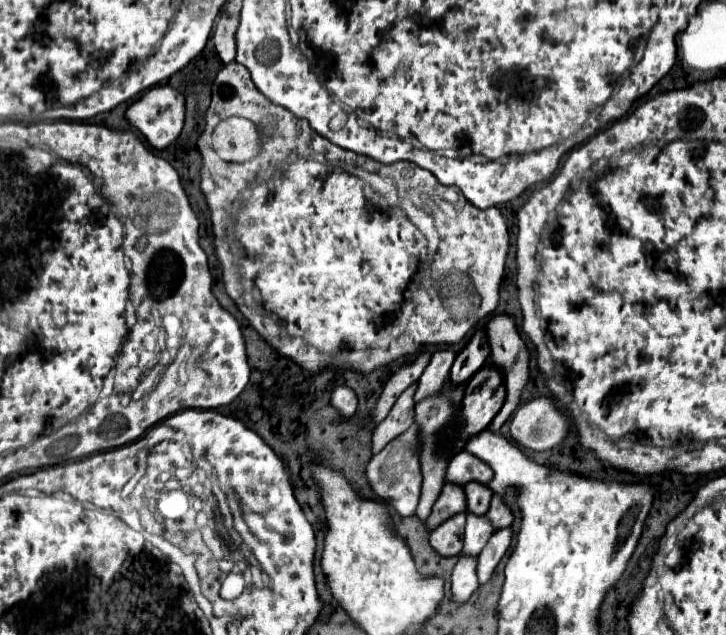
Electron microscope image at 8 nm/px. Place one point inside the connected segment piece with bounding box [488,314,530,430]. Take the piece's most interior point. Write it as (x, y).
(507, 349)

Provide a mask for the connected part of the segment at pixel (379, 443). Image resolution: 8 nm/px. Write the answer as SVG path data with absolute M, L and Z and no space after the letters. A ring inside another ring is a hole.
M412 384L412 388L402 392L402 396L396 400L390 414L376 426L372 434L372 452L374 454L378 454L390 440L394 440L398 434L402 434L406 428L412 426L414 406L416 406L416 402L412 400L412 392L416 392L416 384Z

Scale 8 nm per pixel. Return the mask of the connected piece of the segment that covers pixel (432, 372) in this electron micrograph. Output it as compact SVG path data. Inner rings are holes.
M436 350L432 354L430 364L426 366L424 374L420 376L418 392L414 396L416 402L422 400L422 398L426 398L426 396L430 396L430 394L436 394L444 386L448 374L450 374L450 368L454 364L454 358L456 358L454 350Z

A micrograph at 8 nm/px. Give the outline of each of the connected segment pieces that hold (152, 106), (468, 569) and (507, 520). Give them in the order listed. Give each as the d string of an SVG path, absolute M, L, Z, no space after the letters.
M168 84L150 88L140 100L136 100L126 110L126 120L130 122L130 126L134 126L146 138L146 142L156 150L168 148L182 134L184 118L186 118L186 100L176 88Z
M460 556L454 572L452 572L452 594L458 602L464 602L478 588L476 576L476 556Z
M500 496L492 498L492 504L490 504L490 510L486 512L486 516L492 520L496 530L506 528L506 526L510 526L514 522L514 512L506 506L504 500L500 500Z

